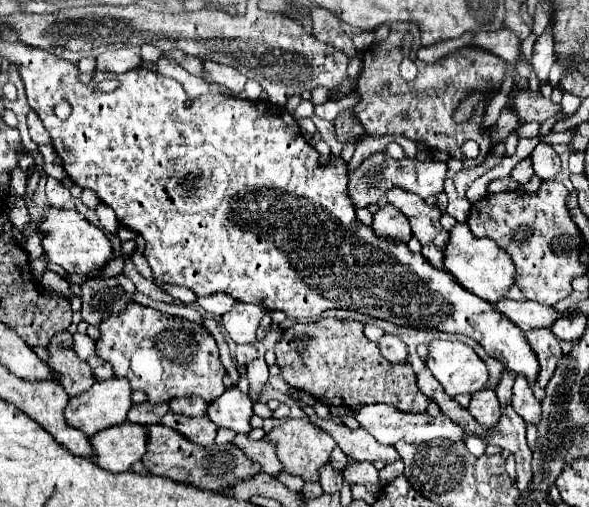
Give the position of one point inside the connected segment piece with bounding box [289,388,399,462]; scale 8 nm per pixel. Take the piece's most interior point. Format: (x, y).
(358, 444)

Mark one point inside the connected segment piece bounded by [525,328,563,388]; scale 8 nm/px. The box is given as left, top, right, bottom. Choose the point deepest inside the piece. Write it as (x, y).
(546, 346)

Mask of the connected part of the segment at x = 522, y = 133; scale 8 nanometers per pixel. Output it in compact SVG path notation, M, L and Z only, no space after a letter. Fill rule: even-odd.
M537 122L517 126L517 138L533 138L537 134L539 134L539 124Z

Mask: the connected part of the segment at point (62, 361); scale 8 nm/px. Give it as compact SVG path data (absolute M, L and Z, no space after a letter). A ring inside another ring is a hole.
M67 330L57 332L57 336L53 336L53 340L47 346L47 352L49 352L47 364L53 368L53 372L57 372L57 380L63 384L65 392L71 398L83 394L93 386L95 378L91 374L91 368L85 360L81 360L75 354L73 340Z

